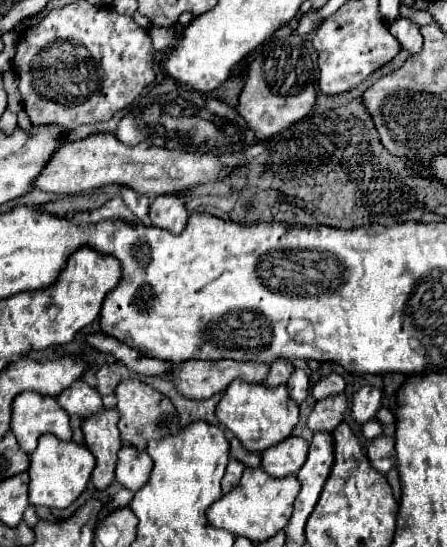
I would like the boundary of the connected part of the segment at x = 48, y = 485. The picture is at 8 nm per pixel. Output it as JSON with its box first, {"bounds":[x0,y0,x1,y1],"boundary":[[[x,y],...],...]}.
{"bounds":[29,433,95,509],"boundary":[[[45,433],[39,439],[37,449],[31,453],[29,467],[29,503],[43,505],[49,509],[67,509],[85,489],[95,469],[95,457],[85,445],[77,445],[73,441],[61,441],[51,433]]]}

